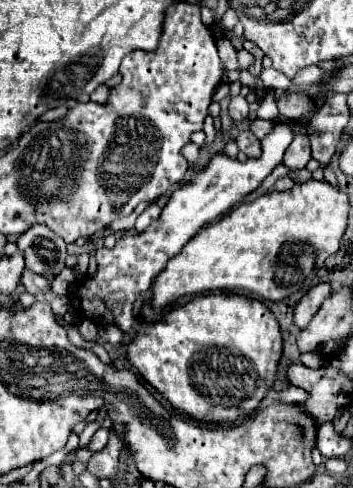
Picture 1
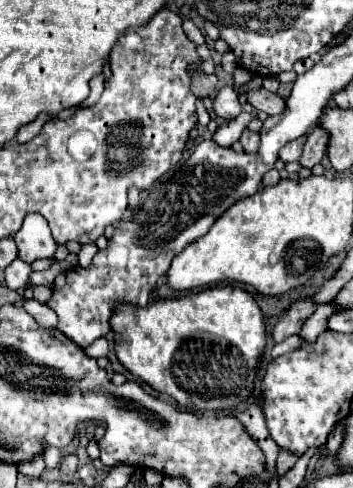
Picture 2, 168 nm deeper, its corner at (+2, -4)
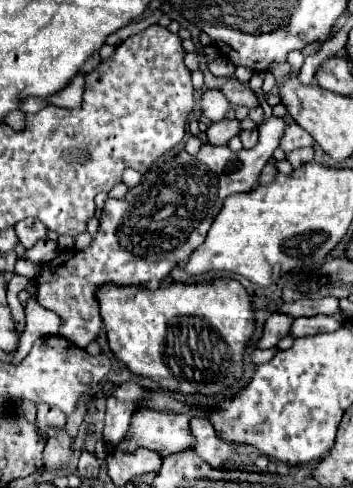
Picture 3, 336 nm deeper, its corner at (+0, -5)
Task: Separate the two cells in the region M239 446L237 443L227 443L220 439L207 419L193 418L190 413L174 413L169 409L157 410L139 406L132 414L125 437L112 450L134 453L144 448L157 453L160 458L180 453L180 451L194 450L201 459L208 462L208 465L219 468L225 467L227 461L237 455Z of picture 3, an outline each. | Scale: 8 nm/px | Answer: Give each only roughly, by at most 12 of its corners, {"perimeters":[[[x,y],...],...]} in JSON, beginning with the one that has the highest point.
{"perimeters":[[[139,406],[112,450],[193,450],[193,416]],[[192,418],[193,450],[211,467],[225,467],[240,445],[216,435],[207,419]]]}

